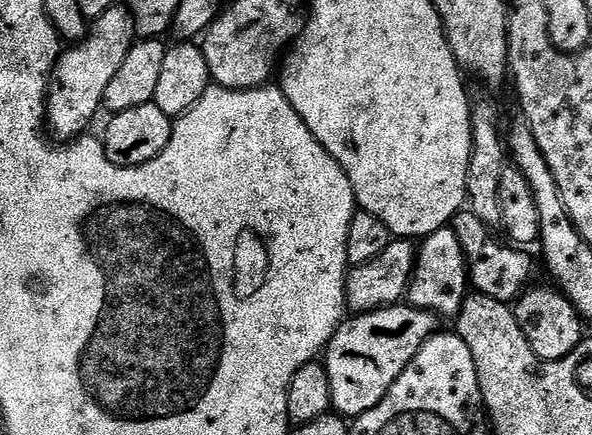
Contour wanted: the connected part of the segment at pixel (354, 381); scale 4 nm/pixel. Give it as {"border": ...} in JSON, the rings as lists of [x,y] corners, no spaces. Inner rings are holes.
{"border":[[[408,303],[388,305],[385,309],[372,309],[370,313],[359,313],[342,321],[323,354],[323,364],[331,383],[332,408],[345,419],[356,419],[371,411],[371,407],[378,405],[383,395],[387,395],[387,391],[393,386],[395,379],[399,379],[407,363],[415,359],[423,343],[438,332],[437,324],[439,321],[434,314],[415,309]]]}

